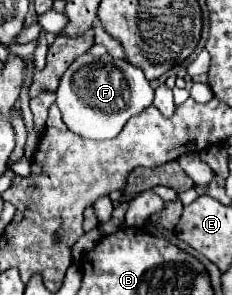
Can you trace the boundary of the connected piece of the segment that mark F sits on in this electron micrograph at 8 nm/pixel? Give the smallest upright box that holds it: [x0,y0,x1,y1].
[56,53,154,139]

